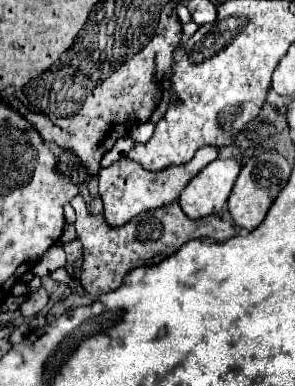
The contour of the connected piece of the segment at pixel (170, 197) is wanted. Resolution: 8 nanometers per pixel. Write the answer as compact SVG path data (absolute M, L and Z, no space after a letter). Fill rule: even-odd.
M203 145L195 157L191 161L187 161L185 165L171 165L167 169L161 169L157 173L143 169L141 165L137 165L135 161L123 157L121 161L113 163L107 169L99 171L99 195L105 203L105 219L109 221L109 225L125 225L127 221L131 221L135 215L149 211L149 209L157 209L163 207L167 203L173 203L179 199L181 191L185 189L185 185L211 161L215 161L219 157L219 149L213 145Z

